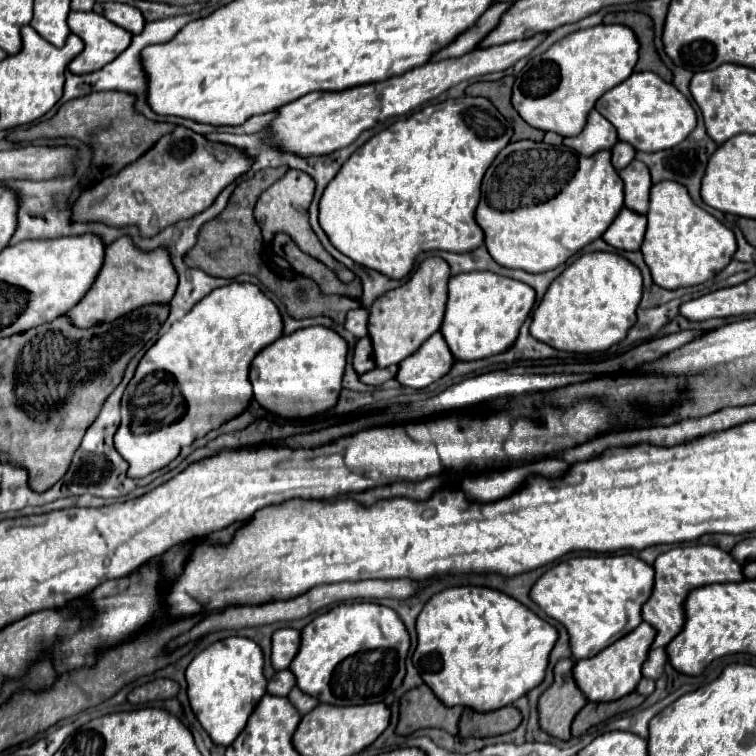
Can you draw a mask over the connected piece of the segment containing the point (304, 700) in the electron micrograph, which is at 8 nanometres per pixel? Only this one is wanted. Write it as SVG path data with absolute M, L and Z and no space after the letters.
M292 688L292 692L288 694L288 700L292 702L292 706L294 708L298 708L298 712L304 716L304 714L308 714L312 708L316 708L318 706L318 700L316 698L312 698L312 696L308 696L308 694L304 694L300 688Z

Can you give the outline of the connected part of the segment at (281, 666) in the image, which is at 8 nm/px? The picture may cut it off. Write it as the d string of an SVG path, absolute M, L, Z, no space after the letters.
M282 628L272 634L272 652L270 662L274 670L286 670L298 650L300 644L300 632L292 628Z

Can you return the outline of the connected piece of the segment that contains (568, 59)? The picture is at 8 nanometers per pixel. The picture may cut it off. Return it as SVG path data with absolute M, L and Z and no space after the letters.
M598 24L572 32L522 68L514 82L512 104L532 128L552 130L560 136L576 136L584 130L588 112L596 100L634 72L638 50L636 34L620 24Z

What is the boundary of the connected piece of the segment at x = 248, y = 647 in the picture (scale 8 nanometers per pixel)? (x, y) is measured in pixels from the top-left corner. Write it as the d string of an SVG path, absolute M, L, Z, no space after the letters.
M230 636L210 644L186 668L190 706L208 732L208 736L222 746L228 746L246 726L250 712L256 708L266 692L266 678L262 674L264 658L256 642L240 636Z

